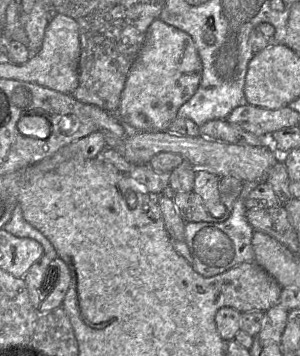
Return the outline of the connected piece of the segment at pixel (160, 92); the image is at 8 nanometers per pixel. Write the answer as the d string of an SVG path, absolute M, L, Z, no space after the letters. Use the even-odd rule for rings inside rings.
M160 19L150 25L145 42L128 73L117 112L134 131L167 131L179 108L197 91L203 65L196 44L186 32Z

